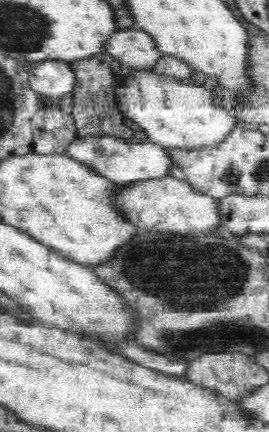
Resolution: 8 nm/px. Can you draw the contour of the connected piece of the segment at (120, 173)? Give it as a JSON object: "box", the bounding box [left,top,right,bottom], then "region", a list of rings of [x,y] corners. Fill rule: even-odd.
{"box":[67,137,174,186],"region":[[[96,137],[74,140],[67,151],[68,156],[91,165],[94,170],[118,184],[129,186],[143,181],[162,179],[171,175],[174,160],[170,149],[152,141],[122,141],[114,137]]]}

